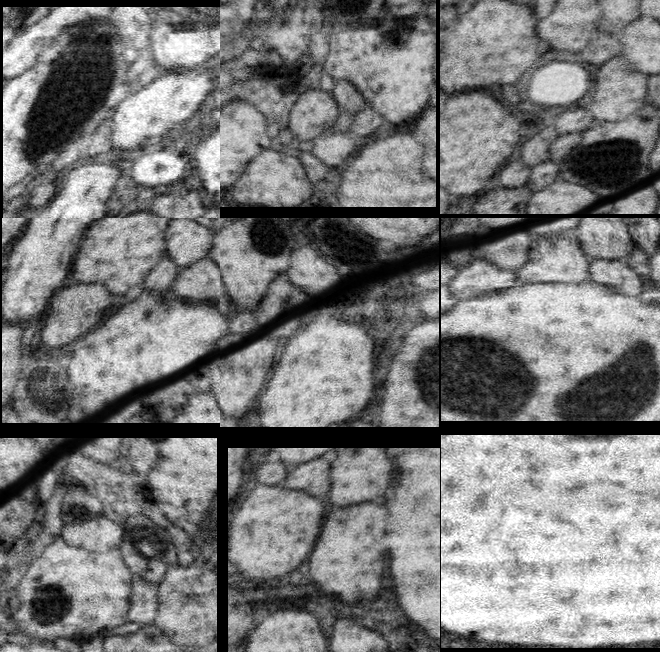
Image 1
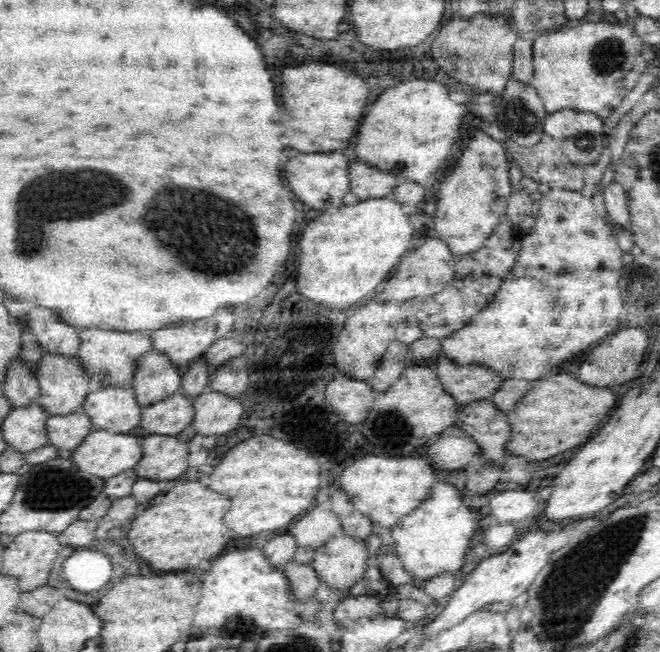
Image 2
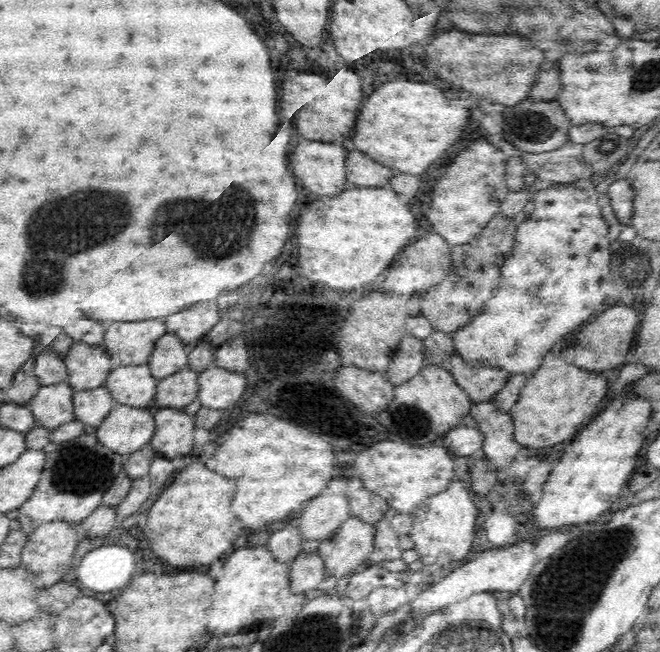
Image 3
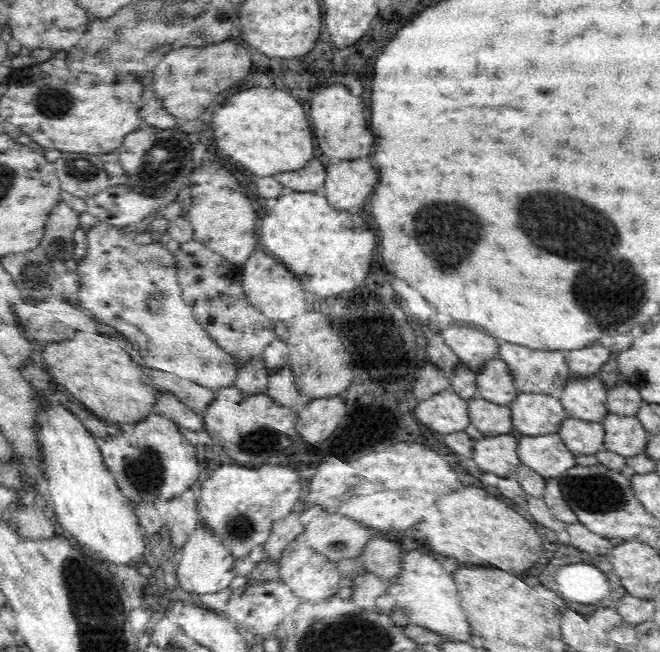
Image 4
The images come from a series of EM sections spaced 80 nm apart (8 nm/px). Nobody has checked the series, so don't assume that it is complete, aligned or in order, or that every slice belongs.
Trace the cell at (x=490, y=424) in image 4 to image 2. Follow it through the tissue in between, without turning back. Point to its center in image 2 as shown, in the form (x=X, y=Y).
(x=170, y=416)

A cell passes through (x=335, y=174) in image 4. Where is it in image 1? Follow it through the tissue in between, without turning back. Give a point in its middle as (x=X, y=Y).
(x=357, y=473)

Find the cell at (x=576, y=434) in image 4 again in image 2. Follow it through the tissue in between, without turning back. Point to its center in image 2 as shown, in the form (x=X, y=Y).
(x=67, y=431)

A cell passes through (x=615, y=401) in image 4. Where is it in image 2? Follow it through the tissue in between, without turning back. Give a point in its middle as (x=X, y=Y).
(x=19, y=385)

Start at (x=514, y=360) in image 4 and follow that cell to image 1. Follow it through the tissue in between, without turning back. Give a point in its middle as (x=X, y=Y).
(x=556, y=258)

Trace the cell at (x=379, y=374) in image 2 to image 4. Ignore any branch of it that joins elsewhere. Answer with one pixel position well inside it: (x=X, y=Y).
(x=281, y=385)

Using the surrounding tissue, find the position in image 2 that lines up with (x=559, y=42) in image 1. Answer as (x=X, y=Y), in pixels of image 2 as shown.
(x=80, y=607)

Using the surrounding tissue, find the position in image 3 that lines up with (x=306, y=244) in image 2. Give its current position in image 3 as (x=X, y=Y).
(x=299, y=225)

